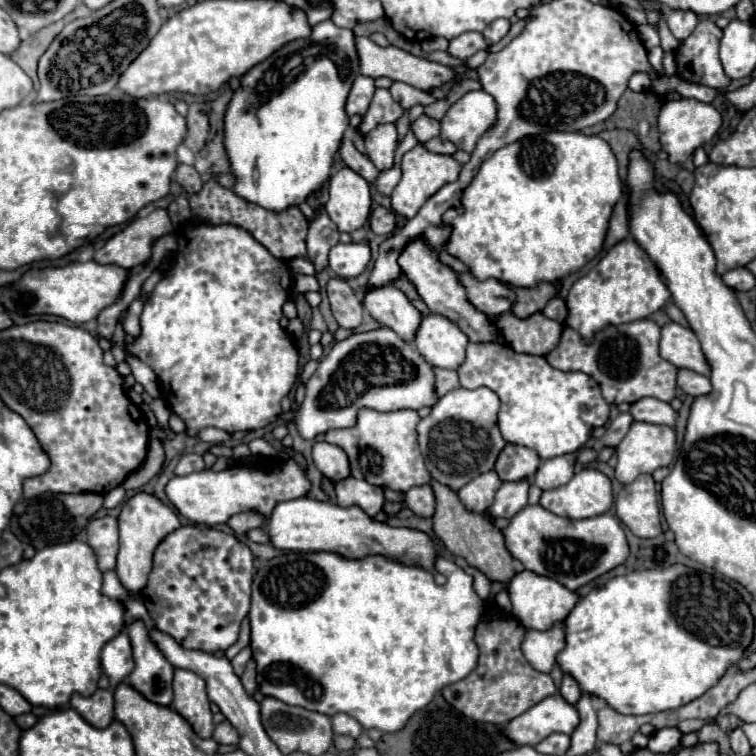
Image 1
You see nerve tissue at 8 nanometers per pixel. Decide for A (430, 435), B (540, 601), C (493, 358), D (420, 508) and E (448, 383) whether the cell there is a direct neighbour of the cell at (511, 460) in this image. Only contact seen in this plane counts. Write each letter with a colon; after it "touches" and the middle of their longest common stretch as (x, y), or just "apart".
A: touches (498, 456)
B: apart
C: touches (526, 447)
D: apart
E: apart

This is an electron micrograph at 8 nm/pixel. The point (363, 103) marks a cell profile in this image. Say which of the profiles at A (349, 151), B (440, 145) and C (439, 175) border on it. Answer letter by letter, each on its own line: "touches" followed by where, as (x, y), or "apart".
A: apart
B: apart
C: apart

